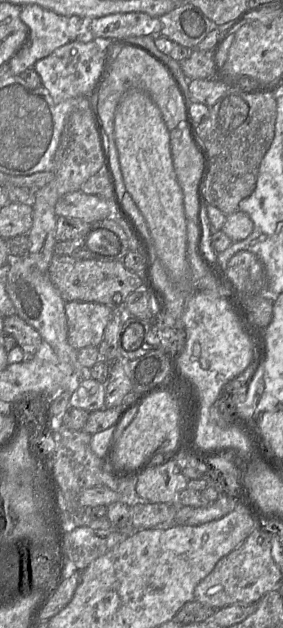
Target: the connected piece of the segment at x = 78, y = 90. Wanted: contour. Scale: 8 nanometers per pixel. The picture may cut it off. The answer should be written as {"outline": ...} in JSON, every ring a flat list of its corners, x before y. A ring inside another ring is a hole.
{"outline":[[109,40,73,41,35,63,34,69,41,77,42,86,49,91,55,102,78,96,90,96,94,92,102,75,104,52]]}

